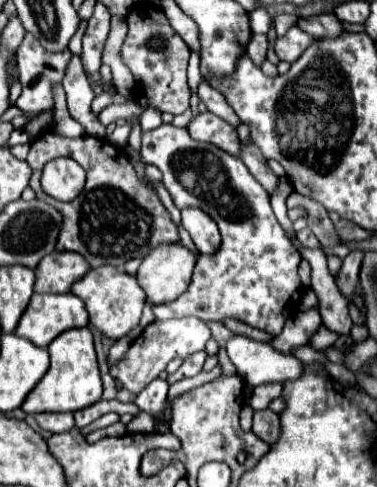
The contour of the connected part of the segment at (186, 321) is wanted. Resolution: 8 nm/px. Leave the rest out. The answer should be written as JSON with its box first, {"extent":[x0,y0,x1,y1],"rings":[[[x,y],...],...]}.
{"extent":[110,317,212,393],"rings":[[[182,317],[182,319],[174,319],[174,321],[154,321],[132,341],[126,355],[118,363],[110,365],[110,375],[114,379],[118,379],[128,391],[140,393],[150,381],[154,381],[158,377],[160,371],[166,369],[166,365],[172,359],[176,359],[176,357],[186,359],[188,355],[202,351],[210,337],[212,335],[210,335],[208,325],[194,317]]]}

